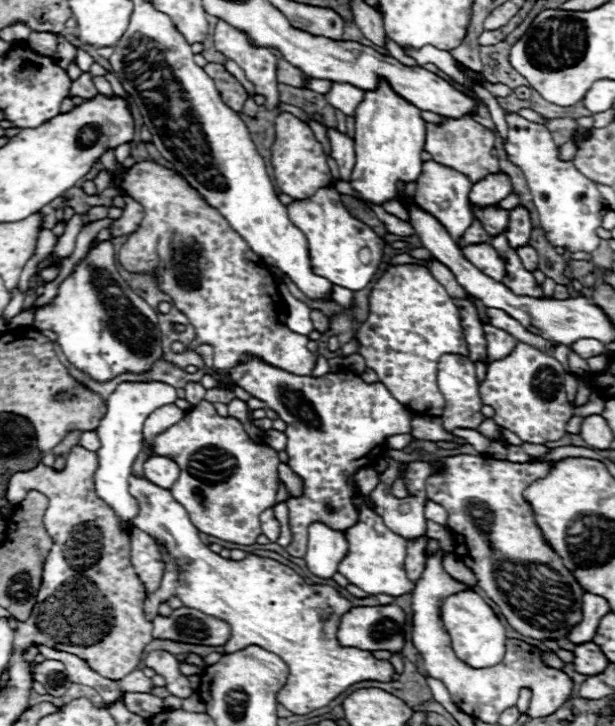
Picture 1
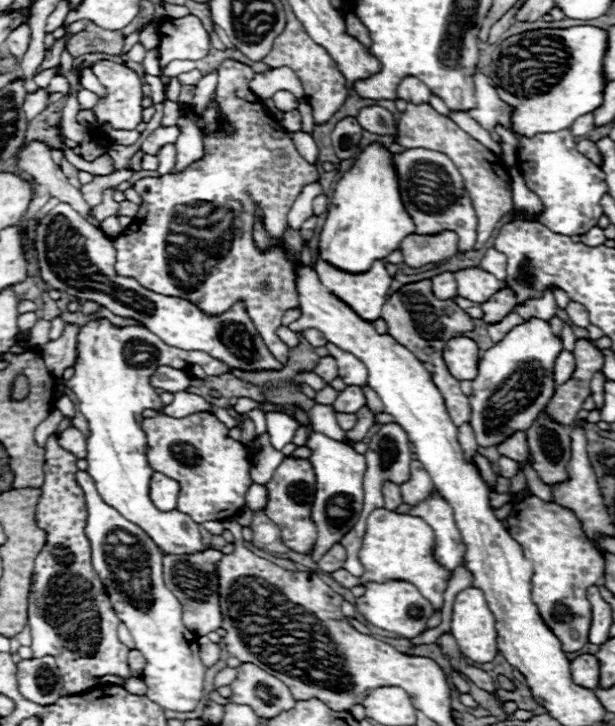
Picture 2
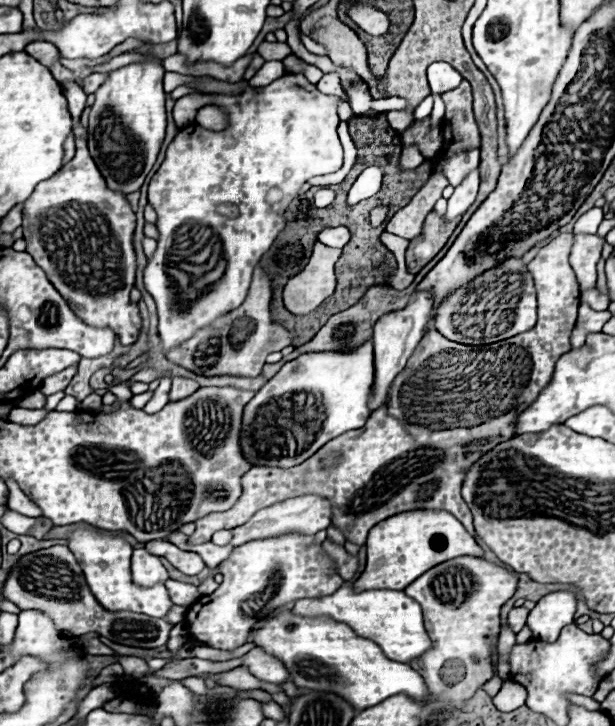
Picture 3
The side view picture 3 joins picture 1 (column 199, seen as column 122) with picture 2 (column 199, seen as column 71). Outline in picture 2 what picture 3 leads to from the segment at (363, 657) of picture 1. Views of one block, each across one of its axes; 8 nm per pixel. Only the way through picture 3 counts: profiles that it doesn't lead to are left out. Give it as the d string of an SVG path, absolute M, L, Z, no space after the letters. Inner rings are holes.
M96 320L80 328L78 362L74 366L76 374L64 384L76 394L80 412L90 424L86 472L92 476L96 490L106 504L112 504L122 516L126 516L134 524L140 524L140 528L148 532L148 536L164 554L196 552L204 550L204 546L198 524L190 516L184 516L182 512L160 512L156 506L152 506L148 494L152 468L150 464L146 464L146 436L140 428L140 422L142 410L164 408L160 396L150 386L150 376L154 374L154 370L158 366L186 370L192 364L202 366L208 376L222 376L232 372L230 366L206 352L186 352L164 344L156 334L146 332L144 326L114 328L108 320Z

